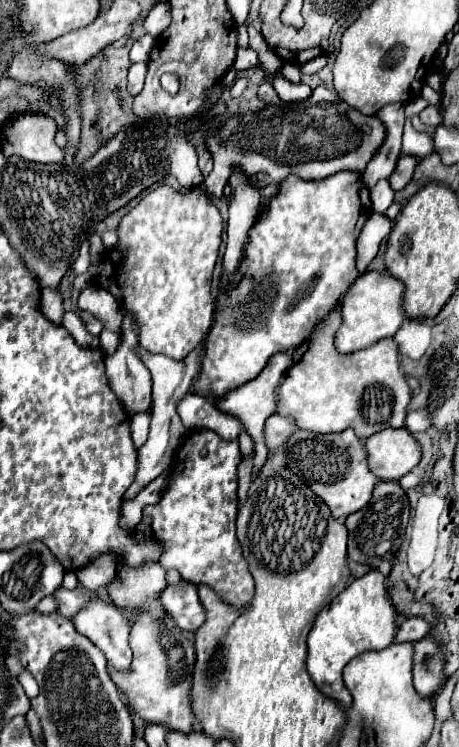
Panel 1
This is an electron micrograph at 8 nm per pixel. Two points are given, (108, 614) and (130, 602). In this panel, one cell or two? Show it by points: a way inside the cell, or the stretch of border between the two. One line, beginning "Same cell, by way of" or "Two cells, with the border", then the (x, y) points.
Two cells, with the border (105, 595), (111, 600), (111, 604), (114, 604), (127, 616), (127, 622), (129, 622), (129, 644), (133, 651), (131, 664)

